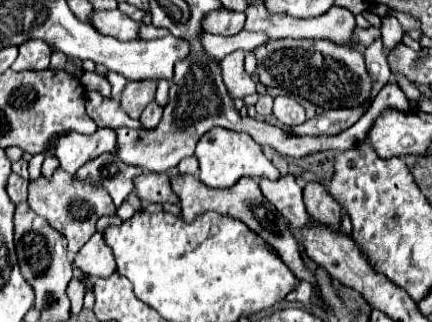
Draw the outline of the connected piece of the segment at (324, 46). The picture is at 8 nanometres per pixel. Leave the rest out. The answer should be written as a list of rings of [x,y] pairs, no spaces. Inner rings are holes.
[[[272,40],[254,50],[258,60],[260,82],[272,88],[282,88],[292,96],[304,98],[324,110],[356,108],[372,98],[372,84],[364,56],[352,46],[342,46],[332,40]]]

